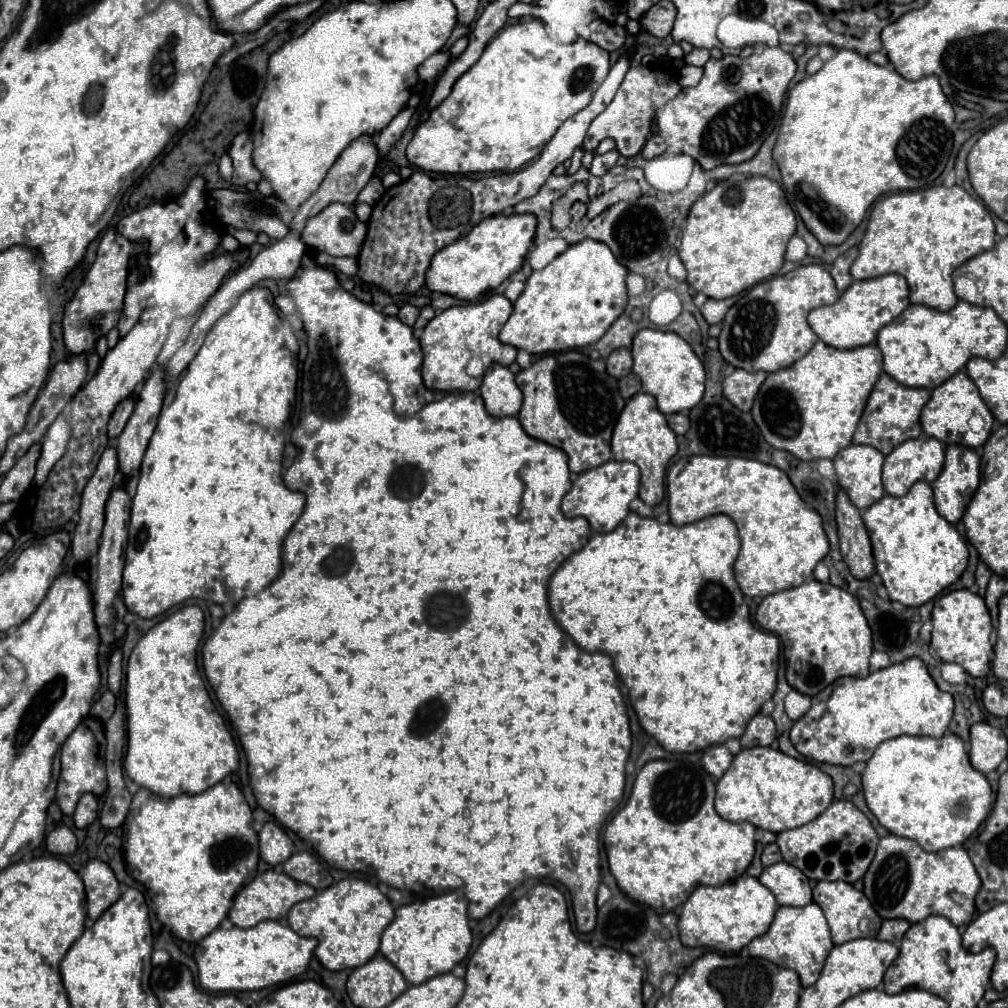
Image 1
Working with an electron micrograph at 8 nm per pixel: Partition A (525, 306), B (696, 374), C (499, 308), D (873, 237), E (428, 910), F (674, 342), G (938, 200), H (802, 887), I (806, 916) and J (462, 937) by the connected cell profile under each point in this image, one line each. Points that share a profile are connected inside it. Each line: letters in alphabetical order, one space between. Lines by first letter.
A
B F
C
D G
E J
H
I

